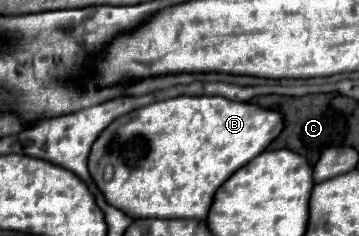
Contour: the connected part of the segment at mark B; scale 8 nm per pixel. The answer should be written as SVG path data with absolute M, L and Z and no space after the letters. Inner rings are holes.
M176 96L176 98L168 98L168 100L162 100L162 102L154 102L154 104L148 104L140 110L134 110L126 116L120 116L118 120L114 120L94 142L92 146L92 152L90 152L90 158L88 158L88 168L90 168L90 174L96 182L96 186L102 190L102 194L106 196L106 200L116 206L118 210L122 210L124 214L132 216L132 218L198 218L198 220L204 220L210 212L210 204L214 202L214 194L216 190L220 188L220 184L224 184L238 168L242 168L244 164L248 164L254 156L258 156L260 152L264 152L268 148L268 144L284 130L284 118L280 112L276 110L266 110L266 108L260 108L256 104L248 104L248 102L234 102L234 100L228 100L228 98L222 98L222 96ZM108 166L114 168L114 174L112 174L112 180L108 182L106 178L106 170Z

